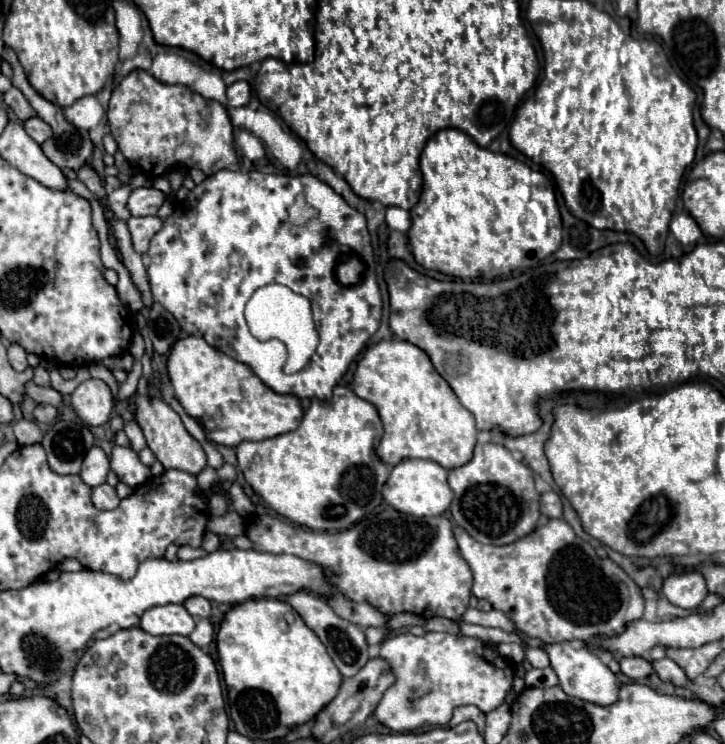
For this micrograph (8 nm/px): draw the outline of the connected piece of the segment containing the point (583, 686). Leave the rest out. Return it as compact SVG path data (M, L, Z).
M560 642L560 644L548 644L546 652L550 656L550 666L560 680L560 688L568 696L588 700L588 702L594 702L600 706L608 706L608 704L616 702L616 690L620 688L616 676L588 648L576 646L574 642Z

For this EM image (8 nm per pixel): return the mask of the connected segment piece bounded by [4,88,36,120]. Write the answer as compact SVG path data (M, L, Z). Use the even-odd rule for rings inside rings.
M10 88L8 92L4 92L4 102L14 110L14 114L20 120L28 120L30 116L36 116L36 114L32 114L32 106L28 104L28 100L24 98L24 94L18 88Z

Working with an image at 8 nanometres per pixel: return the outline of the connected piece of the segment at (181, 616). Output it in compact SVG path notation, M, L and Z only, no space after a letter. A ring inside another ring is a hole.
M166 604L154 606L142 614L140 628L154 636L170 636L182 634L188 636L194 630L194 618L184 610L182 604Z

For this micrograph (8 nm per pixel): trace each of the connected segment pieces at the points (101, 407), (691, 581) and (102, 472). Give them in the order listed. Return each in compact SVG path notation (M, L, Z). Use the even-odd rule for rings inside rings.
M92 378L72 392L70 406L86 426L102 426L110 420L112 392L102 380Z
M688 572L688 574L678 574L676 578L666 578L662 594L674 606L692 610L692 608L700 606L700 602L706 598L708 590L706 590L704 578L700 578L700 574Z
M94 446L92 450L88 450L82 470L80 470L80 478L90 488L96 488L106 482L108 472L110 472L110 466L108 466L108 456L104 454L104 450L100 446Z

